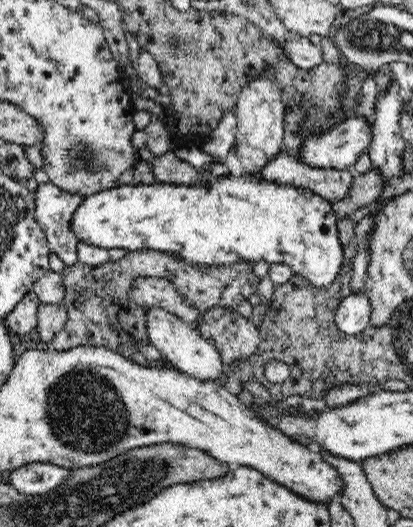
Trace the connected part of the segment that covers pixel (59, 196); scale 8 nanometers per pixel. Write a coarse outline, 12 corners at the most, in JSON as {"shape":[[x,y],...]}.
{"shape":[[53,183],[32,191],[35,220],[64,266],[79,263],[69,223],[84,197]]}

